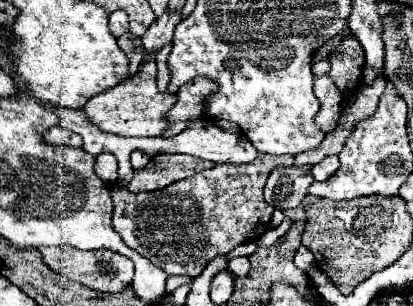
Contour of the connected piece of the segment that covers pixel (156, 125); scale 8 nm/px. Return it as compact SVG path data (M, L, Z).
M152 57L152 61L144 63L134 77L128 77L124 79L124 83L118 83L116 87L110 87L108 91L94 95L86 103L84 113L104 133L114 133L124 137L158 137L162 135L164 129L168 129L164 115L174 103L176 95L160 93L156 87L156 63Z

